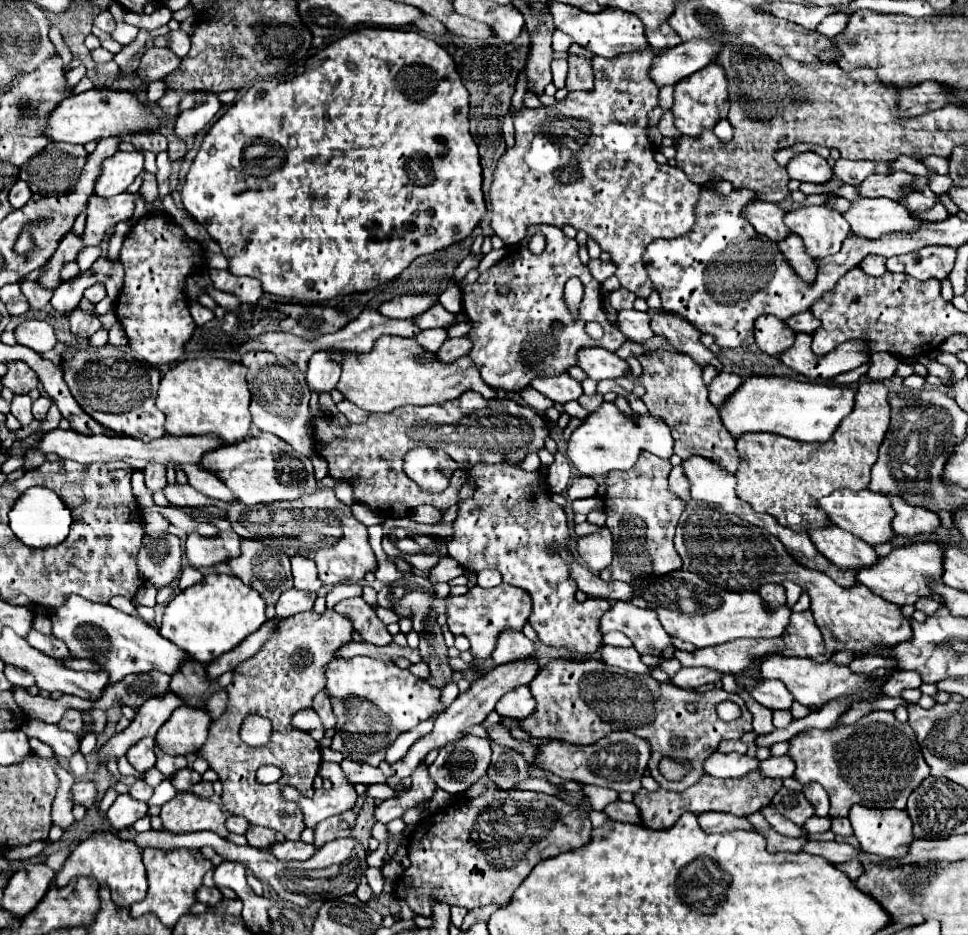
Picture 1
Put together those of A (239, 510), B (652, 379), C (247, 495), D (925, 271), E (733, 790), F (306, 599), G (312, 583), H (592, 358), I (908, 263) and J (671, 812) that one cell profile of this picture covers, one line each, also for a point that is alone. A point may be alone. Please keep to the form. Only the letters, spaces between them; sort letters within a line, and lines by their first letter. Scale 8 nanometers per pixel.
A
B
C
D I
E J
F
G
H

